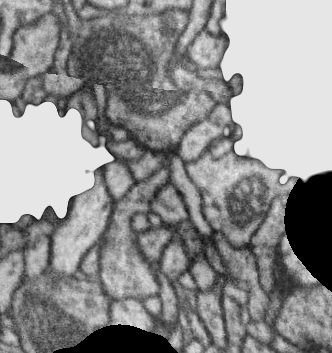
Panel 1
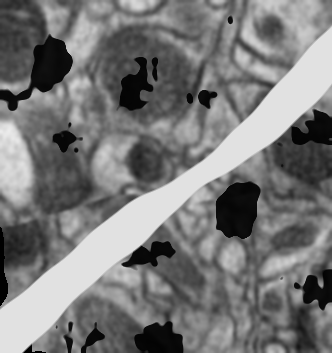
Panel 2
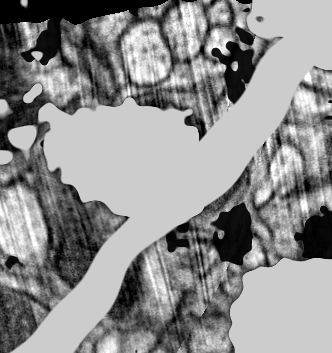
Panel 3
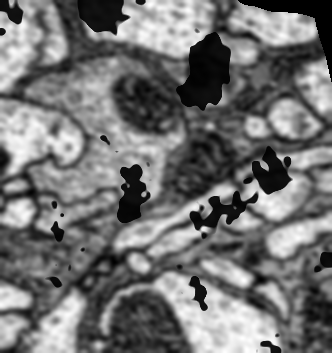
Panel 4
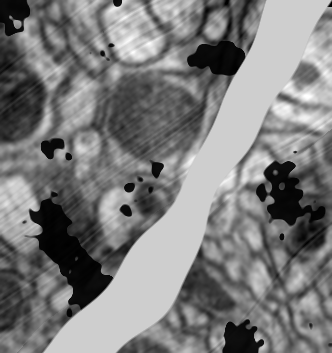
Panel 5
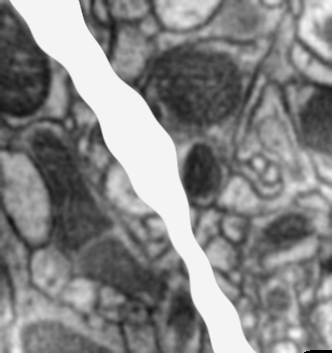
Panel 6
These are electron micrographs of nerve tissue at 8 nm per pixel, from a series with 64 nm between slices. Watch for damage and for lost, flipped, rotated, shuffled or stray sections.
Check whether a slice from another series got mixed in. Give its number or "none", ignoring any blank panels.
4

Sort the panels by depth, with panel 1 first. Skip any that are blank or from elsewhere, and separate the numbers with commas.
1, 3, 5, 2, 6

